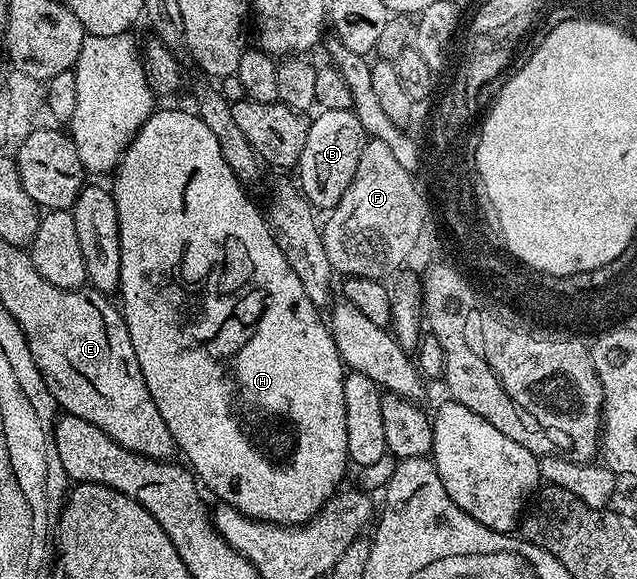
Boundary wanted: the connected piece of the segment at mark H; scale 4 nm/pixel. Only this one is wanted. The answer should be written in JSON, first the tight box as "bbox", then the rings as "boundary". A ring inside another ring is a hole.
{"bbox":[110,108,350,525],"boundary":[[[160,108],[153,111],[124,148],[122,159],[114,170],[115,177],[116,182],[110,185],[110,192],[118,215],[119,304],[130,331],[130,343],[134,347],[138,367],[142,367],[142,379],[146,379],[146,387],[154,399],[154,407],[158,407],[158,415],[162,415],[162,419],[166,419],[166,427],[170,427],[177,450],[181,454],[184,452],[183,460],[202,482],[203,488],[212,489],[213,495],[220,497],[216,499],[223,504],[234,506],[255,521],[270,521],[273,525],[304,524],[325,503],[333,500],[332,492],[339,487],[344,472],[350,469],[344,402],[346,366],[340,360],[331,328],[325,318],[324,321],[320,318],[323,317],[321,310],[310,303],[298,275],[294,275],[294,267],[286,263],[286,255],[282,255],[261,206],[259,209],[248,198],[249,190],[241,185],[234,171],[230,171],[230,163],[222,159],[214,131],[210,131],[210,127],[206,127],[204,120],[195,112]]]}

